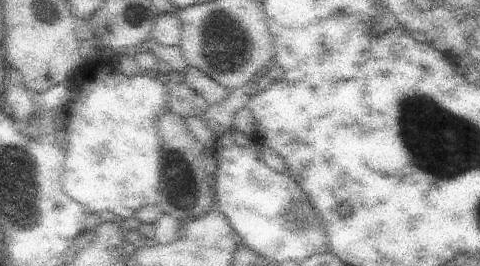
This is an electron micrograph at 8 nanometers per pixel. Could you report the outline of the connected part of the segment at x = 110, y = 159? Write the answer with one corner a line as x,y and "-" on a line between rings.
100,60
85,62
77,78
68,84
71,84
71,94
67,101
69,114
63,115
61,126
65,130
61,134
67,136
63,190
90,212
116,220
133,217
141,207
159,205
163,148
157,130
157,114
169,109
170,94
165,79
145,74
127,76
115,64

